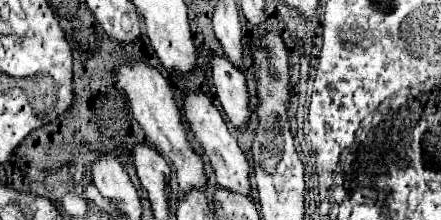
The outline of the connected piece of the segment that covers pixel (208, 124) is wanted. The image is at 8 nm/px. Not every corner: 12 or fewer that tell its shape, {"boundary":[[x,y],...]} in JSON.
{"boundary":[[202,90],[184,118],[218,184],[250,196],[250,164]]}

